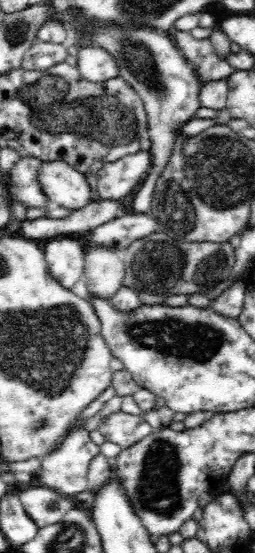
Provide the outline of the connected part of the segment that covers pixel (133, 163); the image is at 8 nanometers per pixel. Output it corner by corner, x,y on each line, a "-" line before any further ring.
150,150
123,156
122,159
105,163
97,172
97,194
102,199
119,200
130,194
148,176
152,168

